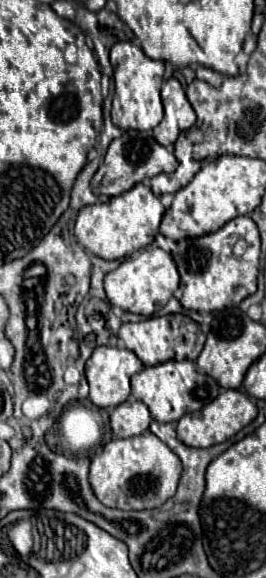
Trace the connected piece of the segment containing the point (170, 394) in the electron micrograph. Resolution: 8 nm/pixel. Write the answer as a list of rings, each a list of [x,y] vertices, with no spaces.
[[[168,360],[158,366],[144,368],[132,376],[132,396],[142,400],[148,406],[152,418],[158,422],[176,422],[188,412],[202,410],[218,396],[218,392],[218,382],[212,376],[198,372],[196,364],[190,360]]]

